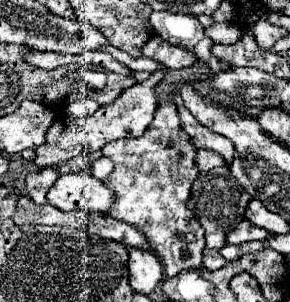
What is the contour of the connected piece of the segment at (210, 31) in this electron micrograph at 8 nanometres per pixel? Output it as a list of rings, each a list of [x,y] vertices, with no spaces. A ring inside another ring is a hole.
[[[214,23],[206,29],[206,35],[214,41],[224,45],[232,45],[238,41],[240,37],[240,29],[234,27],[232,23]]]

